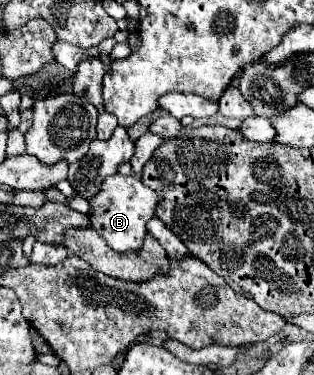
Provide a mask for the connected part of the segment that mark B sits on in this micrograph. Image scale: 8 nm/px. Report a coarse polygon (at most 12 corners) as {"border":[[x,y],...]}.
{"border":[[112,175],[90,199],[90,225],[114,251],[142,247],[156,193]]}

